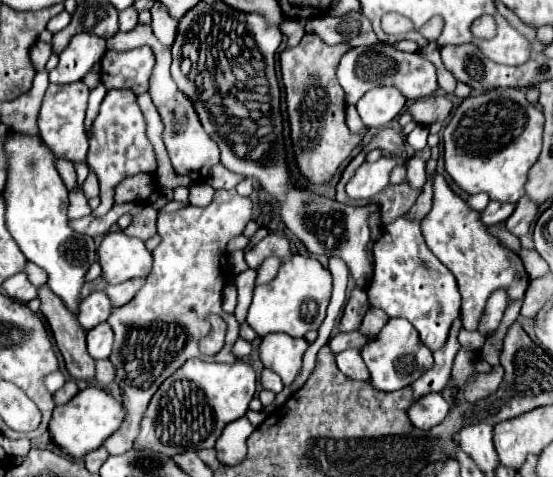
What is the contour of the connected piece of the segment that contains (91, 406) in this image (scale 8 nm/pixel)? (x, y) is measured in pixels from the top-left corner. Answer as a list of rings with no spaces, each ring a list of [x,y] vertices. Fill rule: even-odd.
[[[88,386],[82,392],[78,392],[70,402],[58,404],[52,412],[48,432],[52,436],[52,442],[68,456],[72,458],[84,458],[88,452],[100,448],[104,440],[118,430],[126,416],[124,406],[106,390],[98,386]]]

